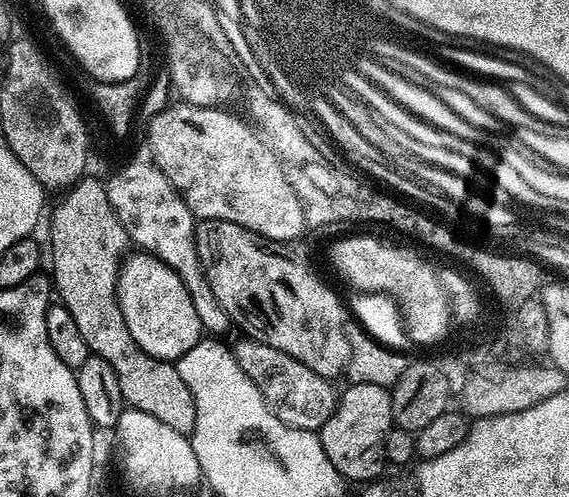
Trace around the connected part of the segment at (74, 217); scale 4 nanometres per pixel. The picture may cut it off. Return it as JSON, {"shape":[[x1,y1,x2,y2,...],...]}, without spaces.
{"shape":[[85,175,76,184,67,186,60,195,60,202,53,207,52,218,48,221,48,229,52,232,50,280,59,304,70,311,82,339,86,339,89,354,106,359,106,363,114,367,114,375,118,375,118,391,122,391,125,406,146,411,146,415,154,415,158,423,166,423,166,427,174,431,191,435,196,408,190,387,182,383,182,375,178,375,173,362,158,359,134,343,134,335,130,335,130,327,126,327,126,319,120,310,116,284,130,242,110,203,105,182]]}

